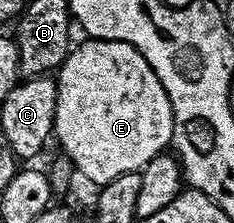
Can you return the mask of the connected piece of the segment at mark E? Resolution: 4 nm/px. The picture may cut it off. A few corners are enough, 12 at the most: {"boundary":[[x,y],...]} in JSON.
{"boundary":[[86,38],[56,72],[53,129],[96,185],[173,142],[130,43]]}

